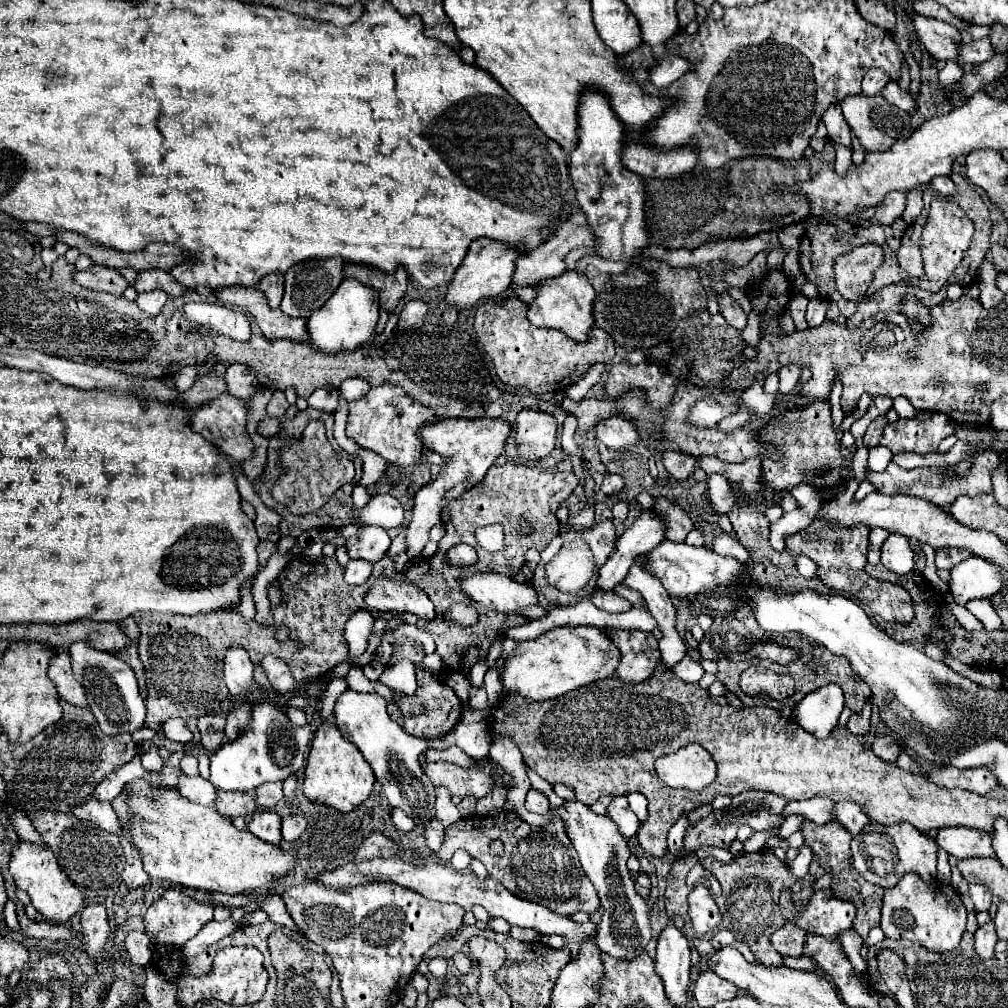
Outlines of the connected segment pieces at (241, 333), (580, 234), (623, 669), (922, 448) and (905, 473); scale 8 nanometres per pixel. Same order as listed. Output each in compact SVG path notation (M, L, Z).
M186 303L182 305L182 315L196 329L206 328L238 341L250 339L250 323L242 311L228 309L218 303Z
M582 213L570 215L570 219L562 221L560 227L550 235L550 239L546 243L542 243L540 247L536 247L528 255L518 257L518 267L514 271L514 277L512 277L508 293L514 293L516 287L534 287L534 285L538 285L538 283L542 283L546 279L554 279L554 277L562 275L564 269L566 269L564 255L568 251L572 251L572 249L592 247L592 245L594 245L594 235L590 235L590 227L586 227L586 217Z
M608 629L608 635L622 651L620 667L616 669L618 677L628 683L642 683L644 679L648 679L660 663L656 637L652 633L638 629L636 631Z
M932 411L888 423L880 437L880 445L888 447L892 453L912 451L926 455L934 453L938 443L954 433L956 433L954 419L950 419L950 415L946 413Z
M980 451L974 455L974 459L970 459L970 467L964 475L950 475L950 465L948 467L922 467L922 469L902 469L896 463L890 463L884 473L872 473L866 471L866 479L870 479L880 493L888 493L888 495L912 495L912 497L922 497L928 499L936 505L950 505L956 497L960 495L980 495L980 493L992 493L992 471L999 467L1004 467L1005 462L1002 461L998 453L994 451Z

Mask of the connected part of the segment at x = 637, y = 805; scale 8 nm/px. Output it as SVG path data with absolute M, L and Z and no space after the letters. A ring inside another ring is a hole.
M628 793L626 797L628 797L630 809L636 813L636 817L640 821L646 821L646 815L648 815L648 811L646 811L646 797L642 793Z

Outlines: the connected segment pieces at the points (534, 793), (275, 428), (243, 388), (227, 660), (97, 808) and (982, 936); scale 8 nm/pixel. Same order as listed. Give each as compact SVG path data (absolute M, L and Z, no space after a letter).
M530 789L526 795L526 809L532 813L540 813L546 815L548 811L548 797L544 793L540 793L538 789Z
M264 417L264 419L258 423L258 431L260 431L264 437L276 435L276 433L280 431L280 421L278 421L278 419L272 419L272 417Z
M232 365L232 369L226 369L224 381L226 381L228 393L242 401L248 401L254 395L254 391L258 389L254 375L250 375L250 371L246 371L246 367L242 367L242 365Z
M228 647L224 655L224 679L228 691L236 697L246 695L248 687L254 683L252 679L252 661L244 647Z
M88 799L86 803L80 803L78 807L74 807L74 815L78 815L80 819L92 819L100 829L108 833L120 831L120 821L108 801Z
M988 921L986 925L978 927L974 933L974 949L982 959L992 959L994 957L994 945L998 941L998 935L994 931L994 923Z

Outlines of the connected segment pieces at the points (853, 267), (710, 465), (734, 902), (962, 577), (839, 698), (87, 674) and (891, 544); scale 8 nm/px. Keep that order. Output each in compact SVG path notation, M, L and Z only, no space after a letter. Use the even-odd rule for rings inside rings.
M866 243L850 253L838 255L834 261L836 285L844 299L860 301L872 285L874 271L884 263L884 249L876 243Z
M700 457L698 467L706 473L720 473L726 477L726 481L738 489L744 497L754 497L756 493L764 493L762 483L762 465L758 459L748 459L746 463L724 463L716 457Z
M760 849L756 853L742 853L732 863L712 861L710 871L720 881L722 891L724 891L722 897L716 897L716 903L720 905L720 911L722 911L722 927L730 929L732 933L738 933L738 925L740 925L740 941L744 941L752 949L752 953L756 955L756 961L762 965L782 967L784 957L778 955L778 951L774 951L770 943L770 935L776 929L784 927L784 923L788 921L782 915L778 895L782 889L792 889L792 901L794 901L796 911L800 913L810 901L810 895L814 895L812 891L814 879L812 881L796 879L786 867L786 863L776 859L770 849ZM730 883L736 883L736 887L732 887Z
M970 557L950 571L950 593L958 605L966 605L970 599L980 597L992 597L998 591L1002 591L1006 571L1000 567L994 567L992 563L986 563L984 559Z
M828 683L808 693L794 707L794 721L810 731L814 737L824 739L838 725L838 717L844 709L844 693L836 683Z
M82 641L70 645L68 651L72 659L74 677L86 689L90 709L100 721L102 731L106 731L106 735L112 735L112 733L122 733L122 731L132 733L136 729L142 729L144 719L146 719L146 705L138 691L138 681L136 681L132 667L126 661L118 659L116 655L98 651Z
M892 533L882 545L882 565L898 575L908 575L914 569L914 557L910 541L902 535Z

